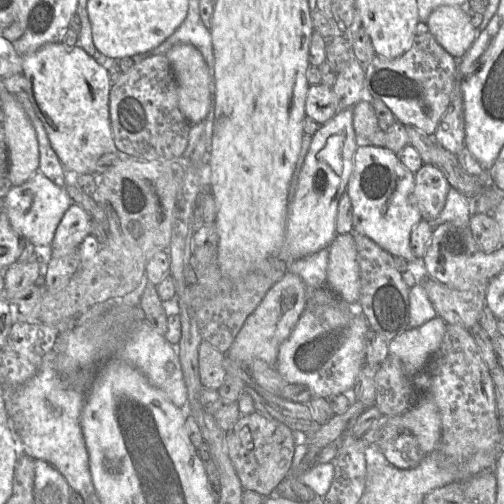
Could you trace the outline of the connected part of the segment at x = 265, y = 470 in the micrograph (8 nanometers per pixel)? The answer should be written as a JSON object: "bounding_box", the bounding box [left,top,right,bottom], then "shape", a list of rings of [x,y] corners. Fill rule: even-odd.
{"bounding_box":[226,411,295,497],"shape":[[[255,411],[241,416],[226,432],[228,454],[244,490],[264,497],[275,494],[276,487],[292,471],[295,451],[294,431],[284,423],[267,419]]]}

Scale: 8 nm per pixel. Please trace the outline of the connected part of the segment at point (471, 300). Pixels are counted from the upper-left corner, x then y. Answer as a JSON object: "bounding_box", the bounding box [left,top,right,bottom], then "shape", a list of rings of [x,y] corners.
{"bounding_box":[421,278,488,330],"shape":[[[426,278],[421,283],[437,315],[446,324],[460,325],[467,330],[479,324],[481,313],[486,306],[488,284],[459,290]]]}

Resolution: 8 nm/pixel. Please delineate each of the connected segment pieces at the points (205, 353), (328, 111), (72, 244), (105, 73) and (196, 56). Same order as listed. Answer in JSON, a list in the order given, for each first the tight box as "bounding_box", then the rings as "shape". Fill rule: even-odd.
[{"bounding_box":[198,342,226,391],"shape":[[[207,342],[199,346],[198,365],[200,383],[204,388],[217,391],[226,376],[224,368],[225,354],[215,349]]]},{"bounding_box":[305,84,338,125],"shape":[[[324,84],[310,85],[305,101],[307,117],[322,125],[333,118],[338,111],[337,98],[331,86]]]},{"bounding_box":[52,203,90,257],"shape":[[[72,203],[56,229],[52,243],[52,255],[60,257],[78,250],[90,234],[90,216],[82,207]]]},{"bounding_box":[22,42,117,176],"shape":[[[61,42],[45,44],[24,55],[22,67],[22,73],[31,82],[51,147],[63,167],[74,176],[95,174],[98,159],[117,152],[109,113],[109,71],[82,47]]]},{"bounding_box":[165,43,215,125],"shape":[[[179,43],[168,50],[165,56],[171,63],[178,83],[178,104],[182,114],[191,125],[204,121],[210,110],[211,98],[213,95],[215,97],[215,82],[210,78],[202,53],[192,44]]]}]

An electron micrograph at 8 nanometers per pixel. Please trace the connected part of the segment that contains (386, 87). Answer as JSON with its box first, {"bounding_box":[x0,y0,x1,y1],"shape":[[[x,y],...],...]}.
{"bounding_box":[365,22,458,136],"shape":[[[419,22],[413,43],[402,56],[389,60],[376,55],[366,66],[365,99],[380,99],[400,123],[433,136],[449,107],[457,68],[458,60],[437,42],[425,22]]]}

